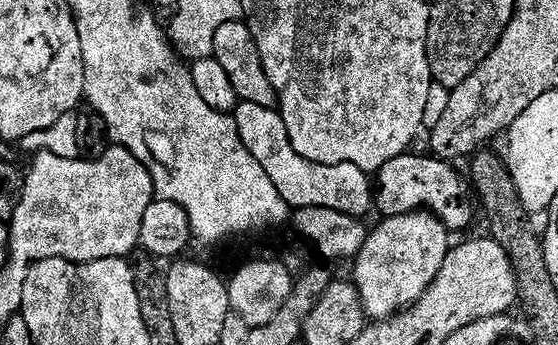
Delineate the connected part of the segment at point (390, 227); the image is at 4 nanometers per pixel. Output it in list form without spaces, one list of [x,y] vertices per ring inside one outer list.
[[[430,210],[384,218],[382,222],[376,231],[374,228],[368,234],[365,245],[353,260],[353,282],[361,293],[363,307],[371,321],[386,321],[412,307],[425,289],[429,289],[453,246],[453,239],[447,236],[448,224],[431,214]]]

